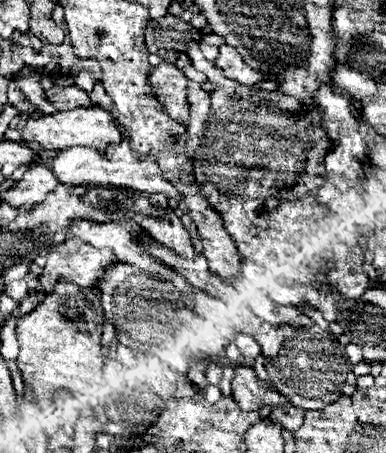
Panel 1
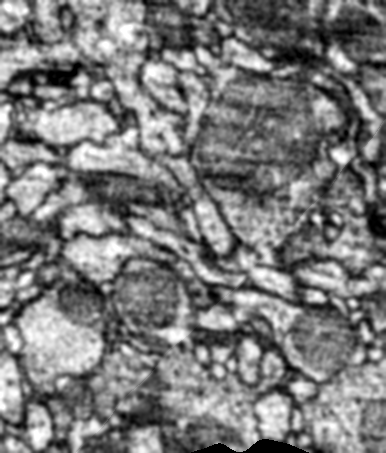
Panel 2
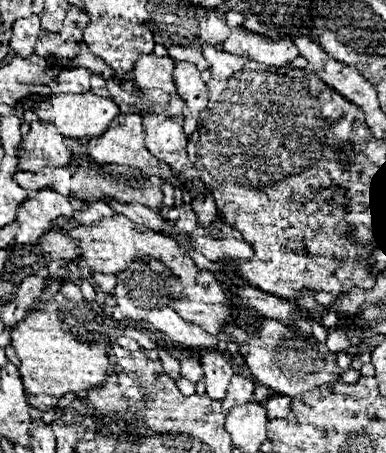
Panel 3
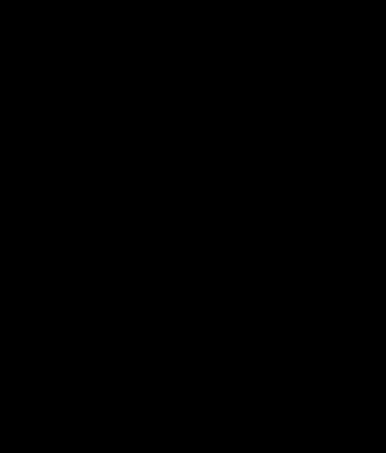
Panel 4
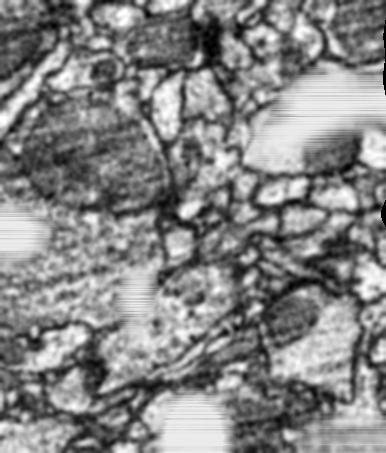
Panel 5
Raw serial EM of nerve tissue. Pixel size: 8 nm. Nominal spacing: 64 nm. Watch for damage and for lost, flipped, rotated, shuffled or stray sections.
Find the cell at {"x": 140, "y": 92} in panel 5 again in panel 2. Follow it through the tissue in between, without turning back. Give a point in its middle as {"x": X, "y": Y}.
{"x": 184, "y": 60}

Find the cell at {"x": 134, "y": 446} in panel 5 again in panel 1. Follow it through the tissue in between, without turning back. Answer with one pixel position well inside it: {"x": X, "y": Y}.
{"x": 265, "y": 449}

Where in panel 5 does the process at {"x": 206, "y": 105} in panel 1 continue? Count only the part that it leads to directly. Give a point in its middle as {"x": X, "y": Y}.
{"x": 165, "y": 112}

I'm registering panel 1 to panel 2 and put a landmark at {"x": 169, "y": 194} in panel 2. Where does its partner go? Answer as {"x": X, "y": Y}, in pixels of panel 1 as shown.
{"x": 165, "y": 204}

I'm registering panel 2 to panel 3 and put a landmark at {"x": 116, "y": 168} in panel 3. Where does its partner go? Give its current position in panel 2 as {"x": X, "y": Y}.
{"x": 115, "y": 179}

